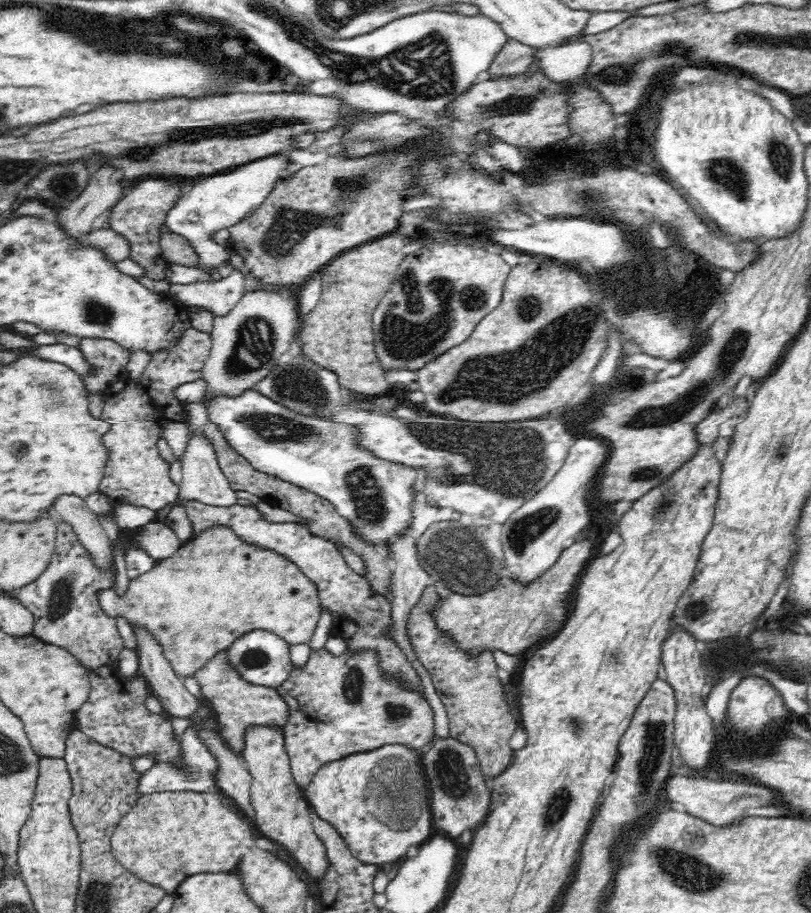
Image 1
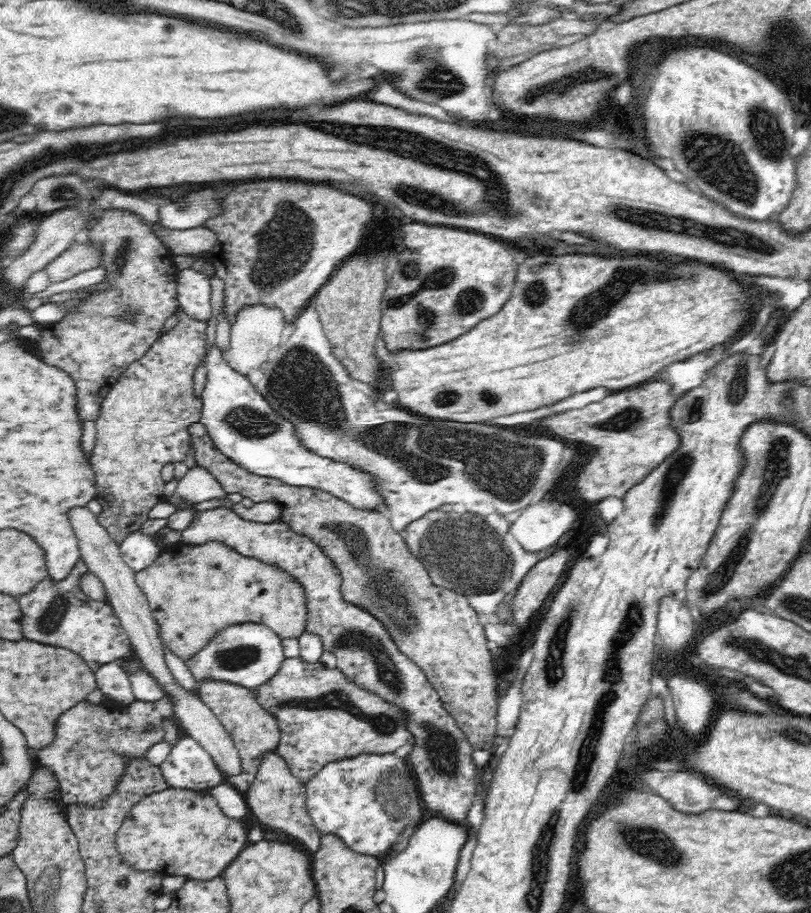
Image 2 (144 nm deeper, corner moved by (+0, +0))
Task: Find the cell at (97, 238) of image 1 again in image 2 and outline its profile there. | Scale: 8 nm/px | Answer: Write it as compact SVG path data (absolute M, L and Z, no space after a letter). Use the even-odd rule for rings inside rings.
M86 240L80 244L74 244L62 256L58 256L54 262L48 264L46 276L48 276L50 284L54 284L54 282L68 280L84 270L98 268L100 254L102 252L96 246L90 246Z

